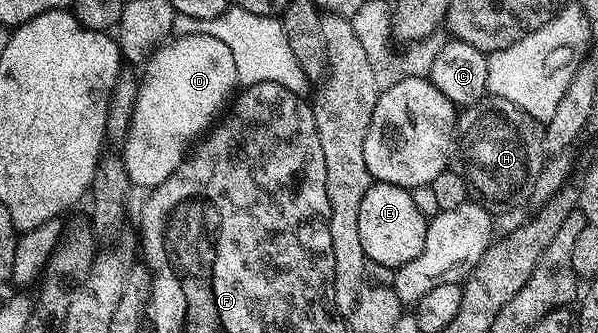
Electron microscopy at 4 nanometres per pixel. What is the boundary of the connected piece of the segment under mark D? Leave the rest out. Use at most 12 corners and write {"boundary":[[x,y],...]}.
{"boundary":[[173,37],[139,79],[128,179],[170,177],[238,86],[230,48]]}

